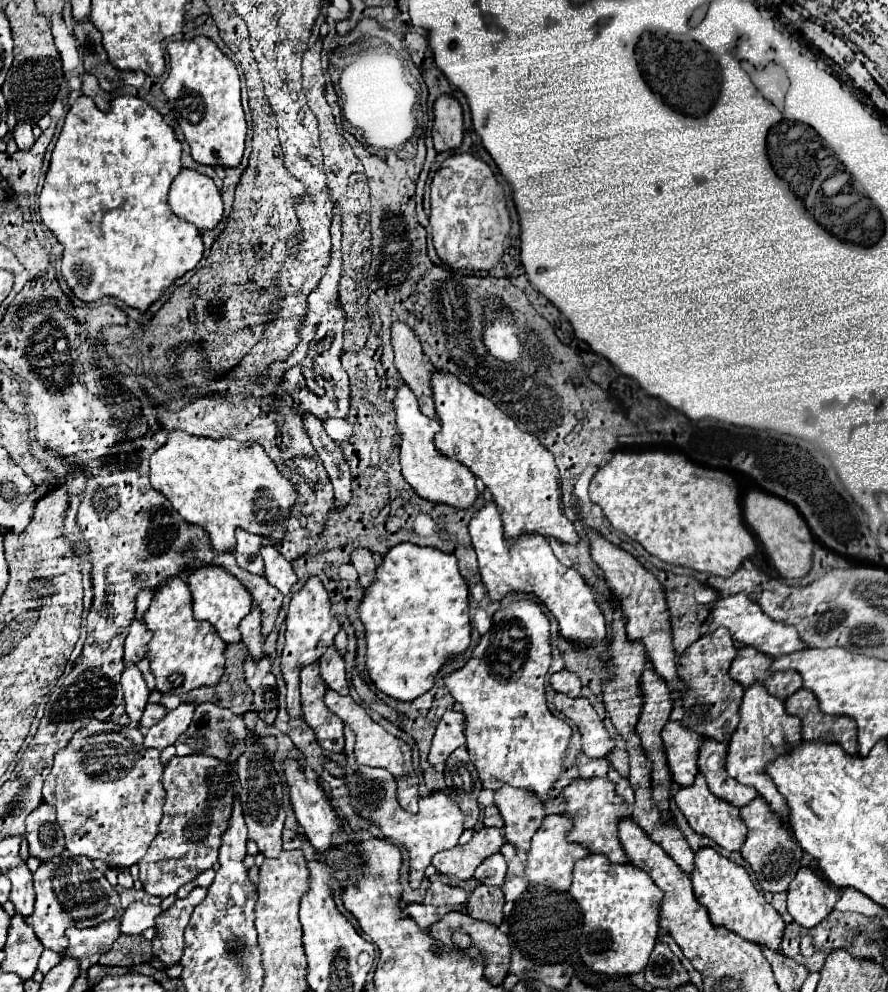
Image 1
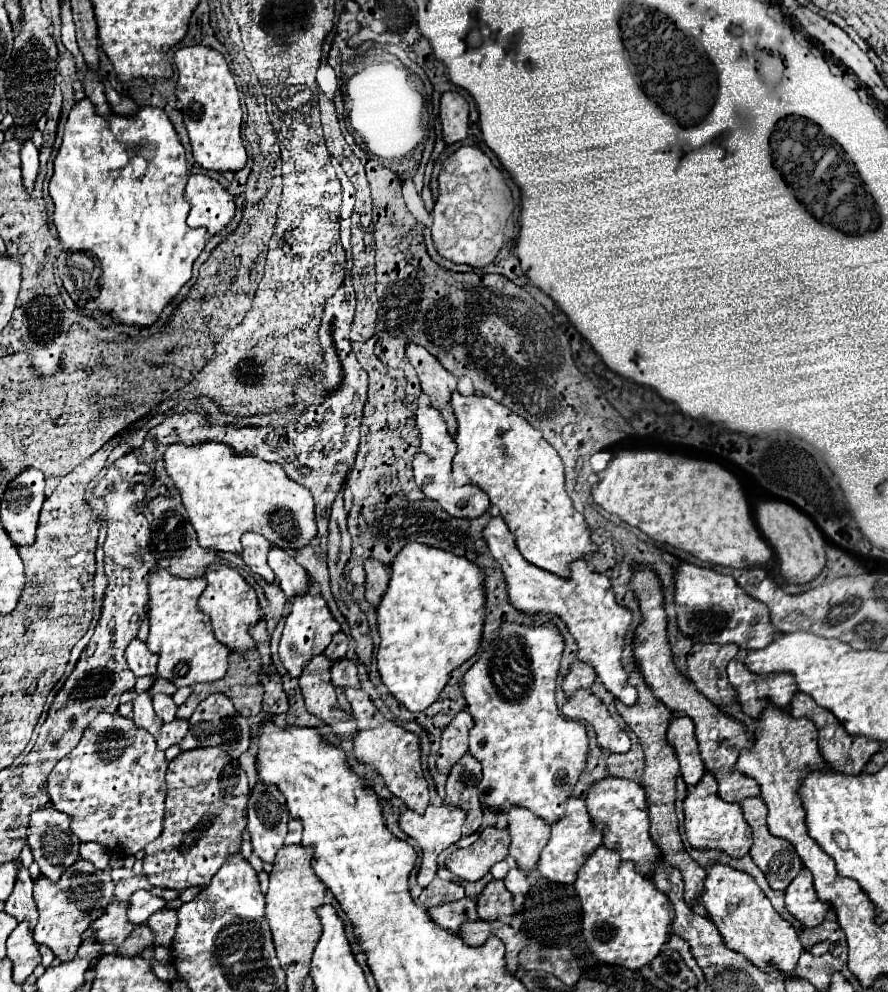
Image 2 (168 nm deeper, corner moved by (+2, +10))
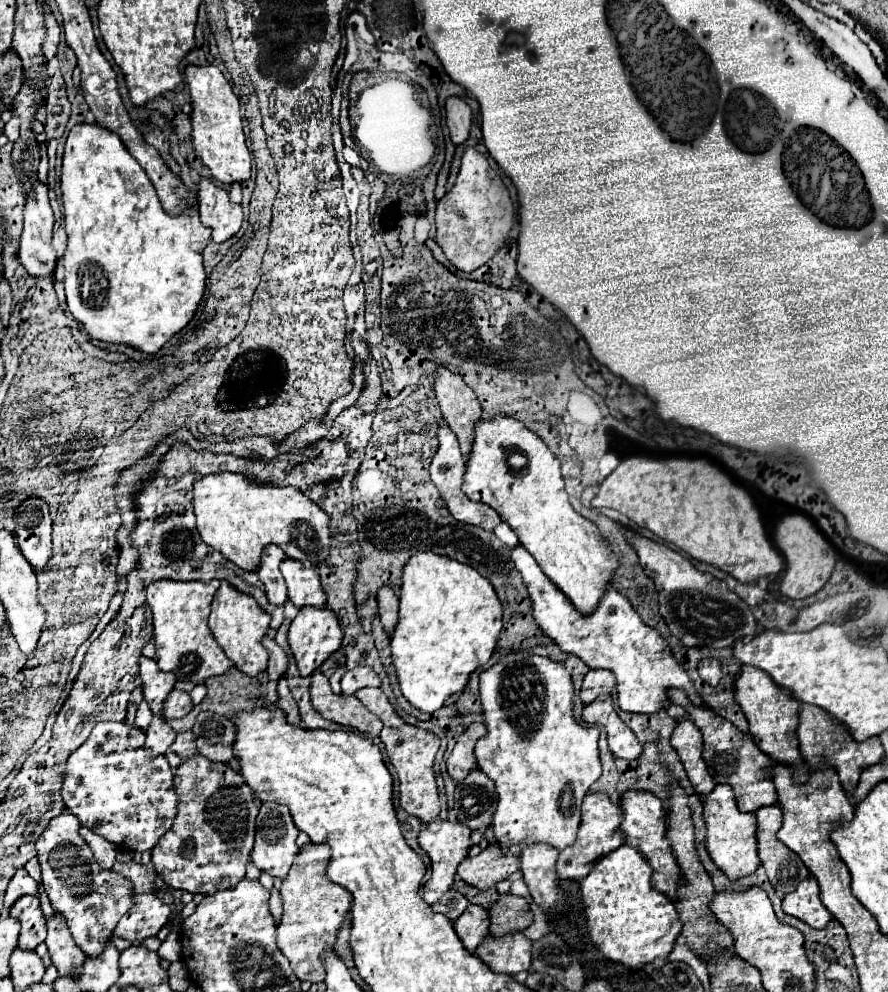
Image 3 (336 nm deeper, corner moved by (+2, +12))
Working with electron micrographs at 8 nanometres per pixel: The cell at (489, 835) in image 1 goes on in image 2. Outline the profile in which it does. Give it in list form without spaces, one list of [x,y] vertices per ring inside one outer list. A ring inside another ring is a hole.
[[[486,827],[474,845],[466,849],[456,849],[448,855],[446,867],[460,879],[478,881],[482,879],[496,861],[506,859],[510,835],[506,829]]]

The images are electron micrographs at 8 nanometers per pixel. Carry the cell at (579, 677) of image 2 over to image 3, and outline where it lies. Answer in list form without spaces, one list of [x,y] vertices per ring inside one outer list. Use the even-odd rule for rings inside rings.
[[[592,669],[586,673],[584,683],[582,683],[582,691],[580,691],[580,699],[584,705],[592,703],[596,697],[604,695],[604,693],[612,693],[616,689],[616,677],[612,677],[610,671],[604,669]]]

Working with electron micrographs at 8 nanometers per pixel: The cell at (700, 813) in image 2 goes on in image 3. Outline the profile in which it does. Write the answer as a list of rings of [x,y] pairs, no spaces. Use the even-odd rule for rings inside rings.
[[[716,785],[714,791],[704,797],[704,821],[708,829],[706,849],[718,869],[732,881],[752,875],[760,865],[756,849],[756,817],[738,811],[730,785]]]

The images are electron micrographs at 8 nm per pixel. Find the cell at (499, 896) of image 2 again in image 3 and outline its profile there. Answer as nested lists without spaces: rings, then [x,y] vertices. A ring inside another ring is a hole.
[[[500,895],[498,903],[490,909],[490,935],[504,937],[508,933],[518,933],[530,927],[534,915],[530,903],[524,897]]]

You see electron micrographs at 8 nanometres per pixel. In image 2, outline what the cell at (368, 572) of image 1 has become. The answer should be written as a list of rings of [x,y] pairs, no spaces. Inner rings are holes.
[[[366,559],[364,569],[366,569],[366,599],[370,601],[370,605],[376,607],[380,603],[384,589],[388,587],[390,575],[386,573],[384,563],[380,563],[378,559]]]

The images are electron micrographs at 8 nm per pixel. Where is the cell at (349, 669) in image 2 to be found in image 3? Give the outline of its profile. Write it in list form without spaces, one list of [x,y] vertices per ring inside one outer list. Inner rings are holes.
[[[354,667],[342,677],[342,695],[354,695],[364,687],[380,687],[380,677],[372,667]]]

